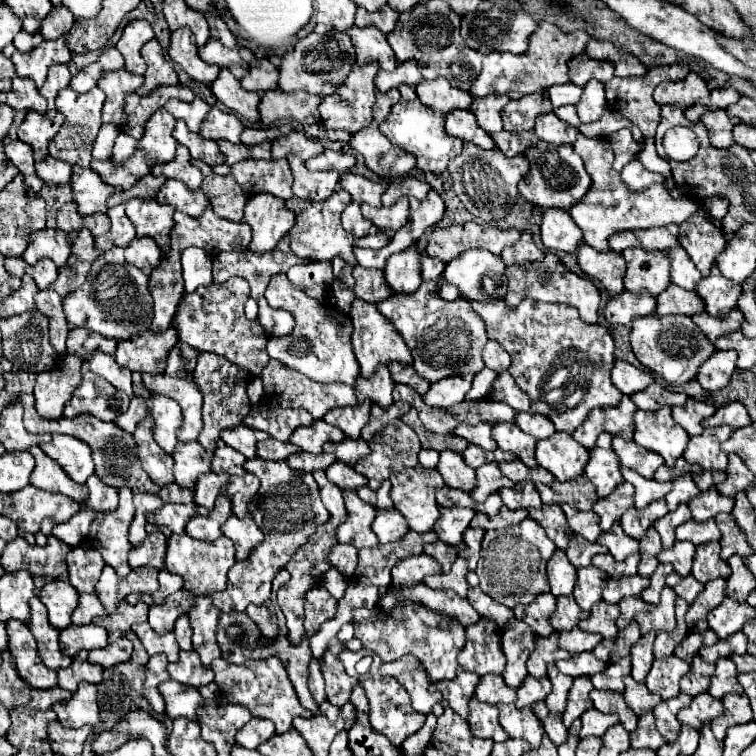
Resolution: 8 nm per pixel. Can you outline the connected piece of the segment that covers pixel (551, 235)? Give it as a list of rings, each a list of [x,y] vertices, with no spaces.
[[[548,208],[542,218],[542,242],[550,252],[568,252],[574,254],[578,246],[584,242],[582,230],[578,230],[576,222],[570,218],[566,210]]]

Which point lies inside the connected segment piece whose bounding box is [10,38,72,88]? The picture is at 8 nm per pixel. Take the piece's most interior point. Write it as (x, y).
(35, 64)

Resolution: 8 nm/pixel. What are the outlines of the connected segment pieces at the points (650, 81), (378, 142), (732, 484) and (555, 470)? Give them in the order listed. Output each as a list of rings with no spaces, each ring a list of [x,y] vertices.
[[[672,64],[672,66],[658,66],[658,68],[652,68],[648,70],[644,76],[640,78],[612,78],[610,82],[606,82],[606,90],[608,90],[608,102],[610,102],[610,110],[630,118],[640,130],[642,134],[648,138],[648,144],[650,148],[654,148],[654,132],[656,132],[656,126],[658,126],[658,120],[660,120],[660,106],[652,100],[652,92],[654,88],[662,82],[662,80],[670,80],[670,78],[684,78],[688,74],[688,66],[684,64]]]
[[[384,116],[374,118],[370,126],[354,134],[350,140],[350,148],[360,152],[366,160],[366,166],[380,178],[408,176],[416,168],[416,162],[412,154],[406,154],[404,150],[398,150],[398,146],[384,142],[384,134],[378,130],[382,118]]]
[[[736,454],[728,456],[728,470],[726,470],[726,480],[720,482],[716,488],[722,496],[728,498],[736,498],[738,492],[748,490],[750,482],[754,482],[754,474],[750,474],[750,470],[746,468],[746,464],[742,462],[742,458],[738,458]]]
[[[556,432],[546,440],[538,440],[536,458],[542,468],[556,476],[556,480],[570,482],[584,472],[590,454],[572,436]]]

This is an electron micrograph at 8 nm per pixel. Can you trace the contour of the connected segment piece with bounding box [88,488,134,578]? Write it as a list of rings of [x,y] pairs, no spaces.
[[[130,488],[120,490],[120,506],[116,512],[110,512],[108,516],[100,514],[92,522],[90,528],[90,542],[96,550],[100,550],[106,564],[110,564],[118,576],[130,574],[128,554],[132,550],[132,544],[128,540],[128,528],[134,516],[134,504],[132,504],[132,492]]]

